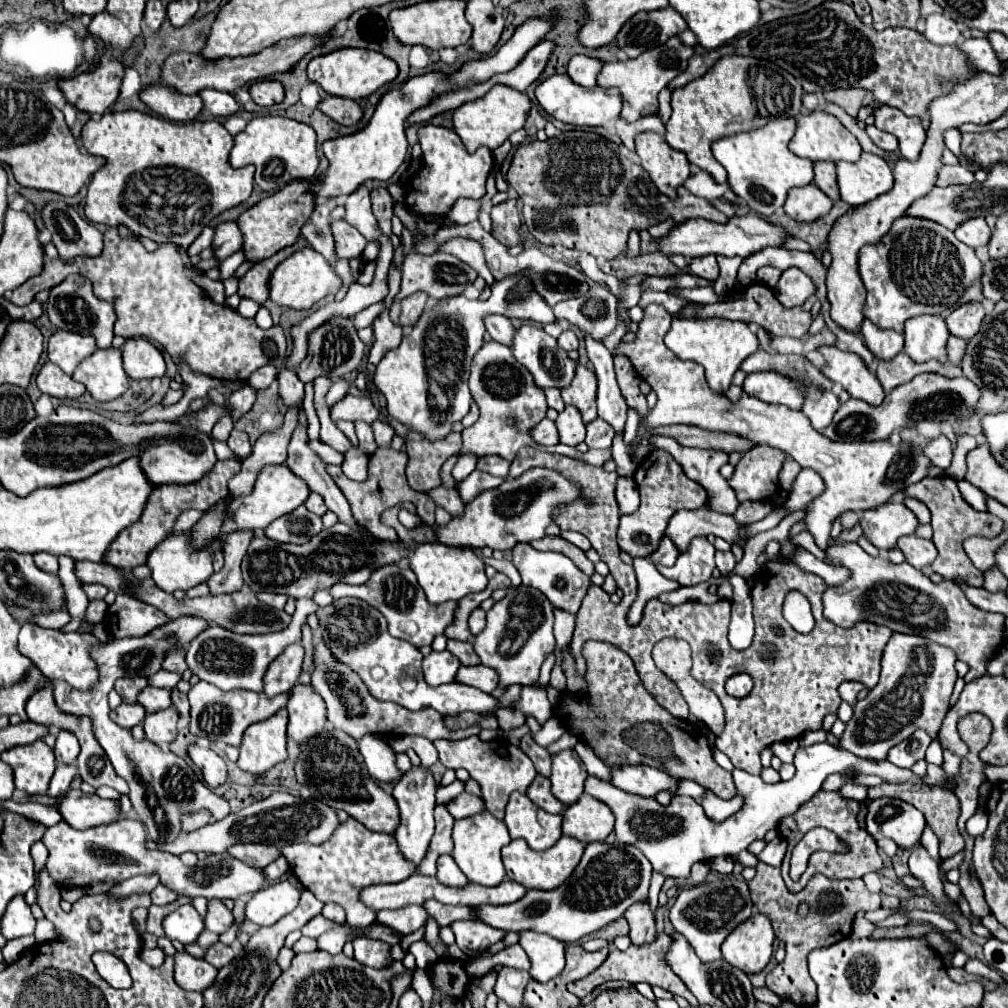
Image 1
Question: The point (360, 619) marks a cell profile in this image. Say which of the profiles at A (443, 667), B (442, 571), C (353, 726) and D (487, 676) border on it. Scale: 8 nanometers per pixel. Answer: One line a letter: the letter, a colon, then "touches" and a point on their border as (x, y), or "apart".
A: touches (427, 682)
B: apart
C: touches (367, 685)
D: touches (473, 686)

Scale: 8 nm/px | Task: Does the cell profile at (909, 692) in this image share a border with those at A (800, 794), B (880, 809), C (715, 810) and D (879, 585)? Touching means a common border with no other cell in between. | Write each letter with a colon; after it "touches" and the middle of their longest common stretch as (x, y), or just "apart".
A: touches (860, 756)
B: apart
C: apart
D: touches (929, 641)

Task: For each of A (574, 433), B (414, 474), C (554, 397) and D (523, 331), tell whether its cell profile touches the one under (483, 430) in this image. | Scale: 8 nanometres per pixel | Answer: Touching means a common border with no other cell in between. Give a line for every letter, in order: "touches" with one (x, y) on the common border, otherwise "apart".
A: touches (566, 444)
B: touches (449, 457)
C: touches (545, 398)
D: touches (526, 369)

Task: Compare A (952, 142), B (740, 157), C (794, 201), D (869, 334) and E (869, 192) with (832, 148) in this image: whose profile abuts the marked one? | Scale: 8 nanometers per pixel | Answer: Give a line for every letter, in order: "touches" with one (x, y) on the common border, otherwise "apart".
A: apart
B: touches (791, 150)
C: apart
D: apart
E: touches (849, 161)

